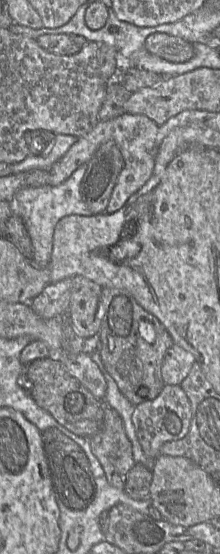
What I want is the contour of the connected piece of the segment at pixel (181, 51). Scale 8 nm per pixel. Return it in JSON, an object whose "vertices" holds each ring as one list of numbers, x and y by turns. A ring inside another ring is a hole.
{"vertices":[[166,33,149,35,145,47,149,53,175,63,187,62,195,54,192,43]]}

